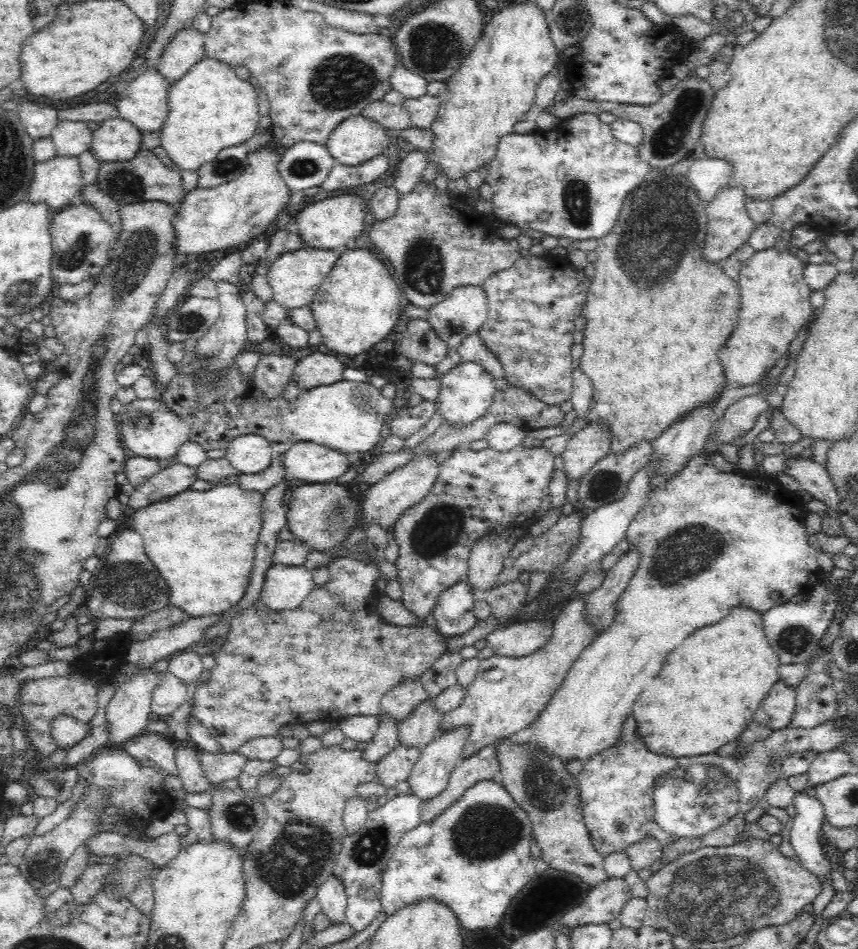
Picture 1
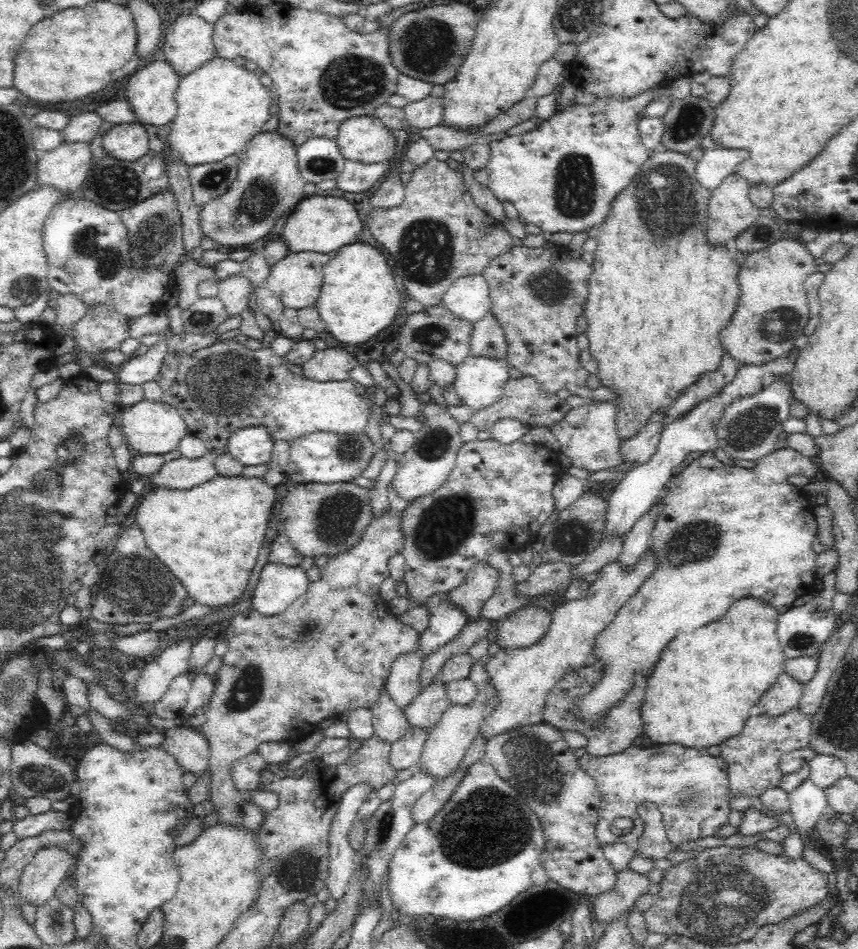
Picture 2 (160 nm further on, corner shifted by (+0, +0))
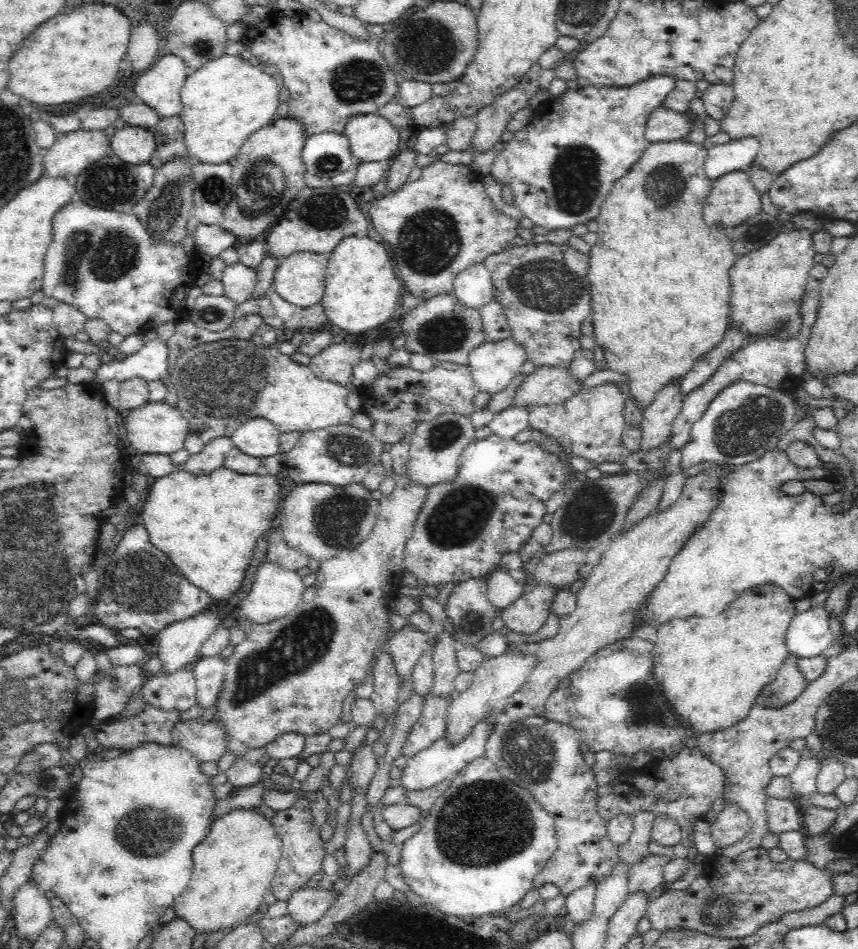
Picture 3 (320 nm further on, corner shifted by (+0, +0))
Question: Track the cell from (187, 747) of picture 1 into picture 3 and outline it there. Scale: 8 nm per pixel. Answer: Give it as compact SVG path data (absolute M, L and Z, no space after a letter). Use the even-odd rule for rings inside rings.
M217 719L179 720L172 738L174 746L188 749L200 762L217 762L228 752L227 728Z

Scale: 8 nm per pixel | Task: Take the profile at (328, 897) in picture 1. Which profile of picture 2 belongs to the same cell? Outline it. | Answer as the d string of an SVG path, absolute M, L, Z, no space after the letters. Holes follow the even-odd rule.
M362 780L350 786L340 798L340 806L328 833L329 875L325 882L331 897L336 900L342 898L355 868L356 852L350 846L348 833L354 828L360 806L366 797L374 792L375 790Z

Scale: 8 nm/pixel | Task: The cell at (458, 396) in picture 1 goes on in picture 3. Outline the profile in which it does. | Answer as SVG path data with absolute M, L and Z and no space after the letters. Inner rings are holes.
M512 336L505 340L485 341L468 354L472 378L479 391L500 392L519 374L527 360L524 346L516 344Z

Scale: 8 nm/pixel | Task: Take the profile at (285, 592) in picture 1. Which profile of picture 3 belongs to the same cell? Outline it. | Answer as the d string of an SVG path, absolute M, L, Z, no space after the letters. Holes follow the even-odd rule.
M264 562L257 569L252 590L240 605L241 621L249 624L268 624L293 612L303 601L307 591L303 578L275 563Z

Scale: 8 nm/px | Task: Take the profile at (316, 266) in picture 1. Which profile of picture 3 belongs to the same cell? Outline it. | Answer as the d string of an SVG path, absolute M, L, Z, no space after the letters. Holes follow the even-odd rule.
M313 252L291 254L279 263L272 285L284 300L303 310L320 303L329 258Z

